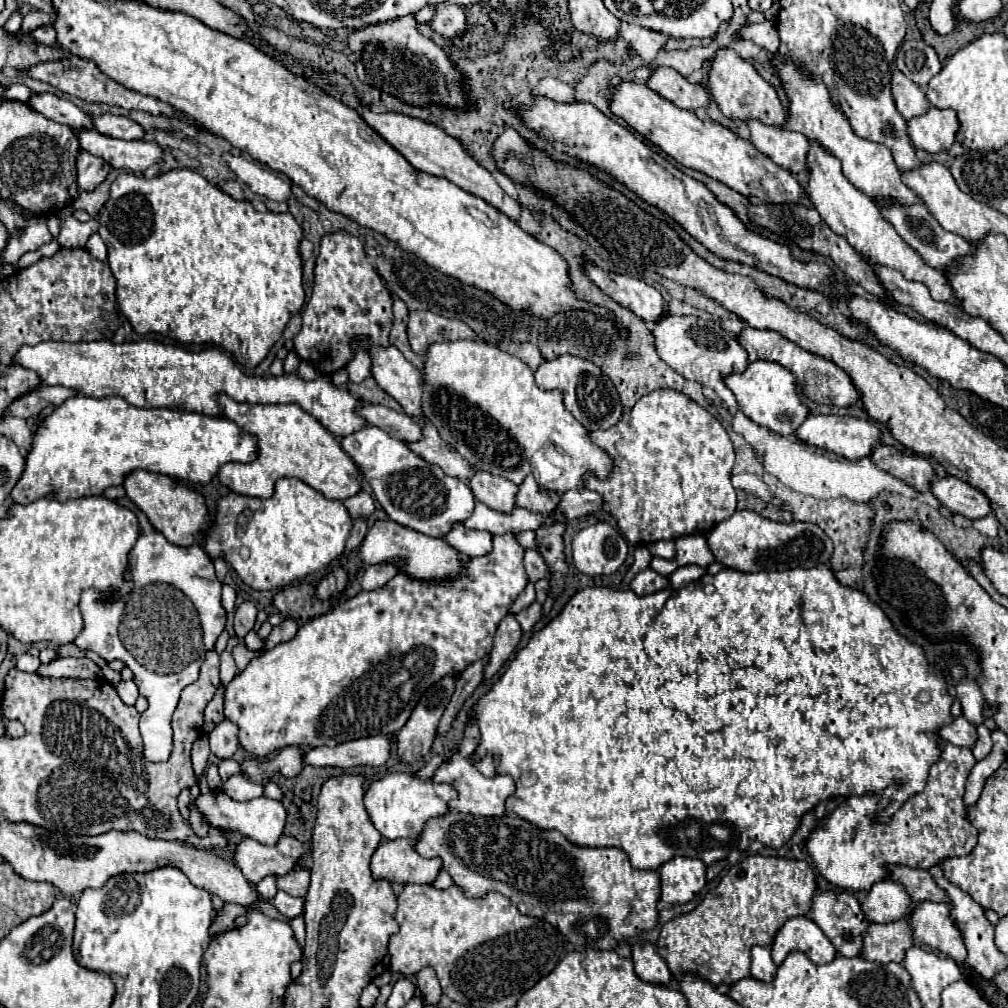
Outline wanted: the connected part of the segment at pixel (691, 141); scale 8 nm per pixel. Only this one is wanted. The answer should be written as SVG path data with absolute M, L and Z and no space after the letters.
M621 82L613 88L611 112L623 118L635 132L643 138L659 146L665 154L675 158L679 164L687 168L695 168L729 188L737 190L747 198L759 198L761 202L777 202L777 204L799 204L805 196L805 188L793 172L777 166L771 158L761 154L749 140L739 138L729 128L707 120L699 120L695 112L677 108L669 100L661 98L657 92L649 90L637 82Z

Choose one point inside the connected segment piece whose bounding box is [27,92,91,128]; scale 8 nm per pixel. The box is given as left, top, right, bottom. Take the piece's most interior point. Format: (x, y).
(56, 109)

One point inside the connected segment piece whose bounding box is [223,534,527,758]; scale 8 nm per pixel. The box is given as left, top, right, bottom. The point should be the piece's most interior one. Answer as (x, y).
(359, 670)

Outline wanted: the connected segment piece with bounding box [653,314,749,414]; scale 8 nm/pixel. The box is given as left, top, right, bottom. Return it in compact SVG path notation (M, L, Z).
M671 314L655 322L653 336L655 336L655 346L659 356L673 370L677 370L683 378L695 380L701 386L711 388L725 402L731 414L737 412L733 392L725 386L725 378L729 374L741 374L741 370L749 366L749 360L747 360L747 352L739 346L739 342L733 336L729 336L715 322L707 322L697 316L671 316Z

